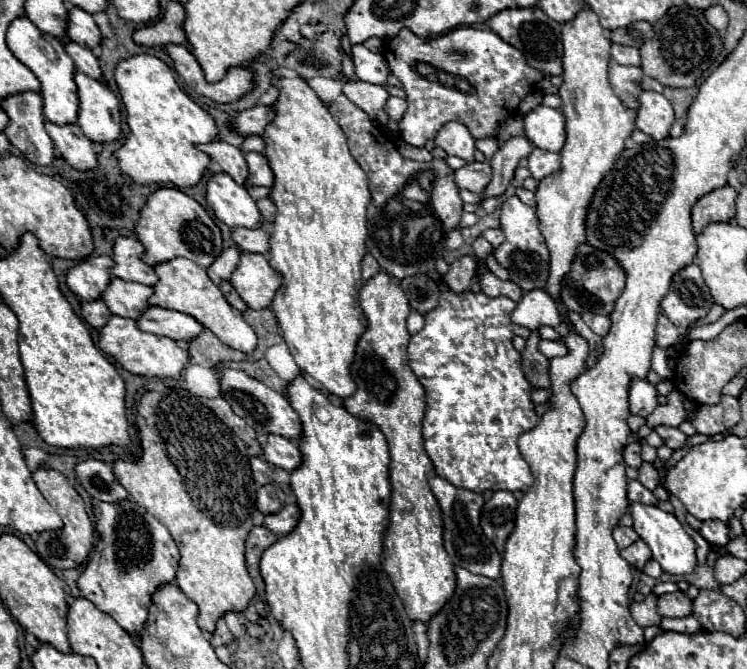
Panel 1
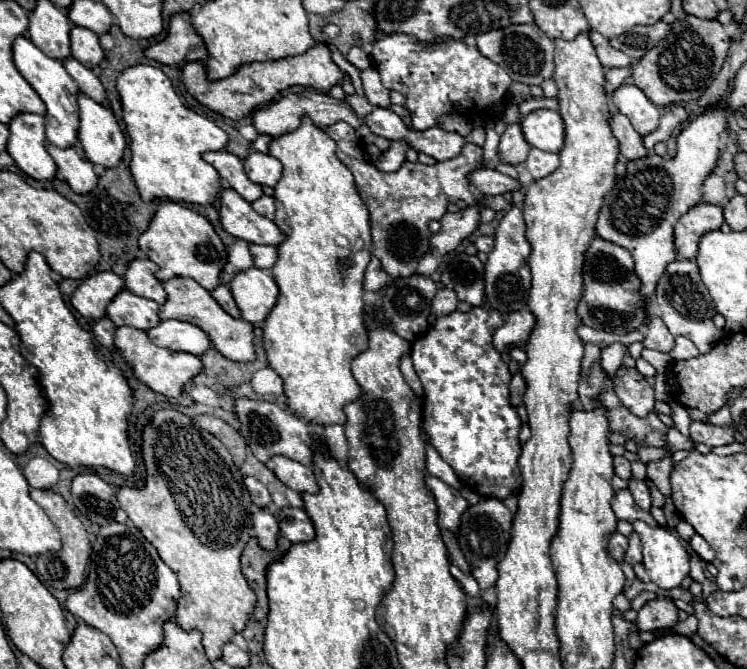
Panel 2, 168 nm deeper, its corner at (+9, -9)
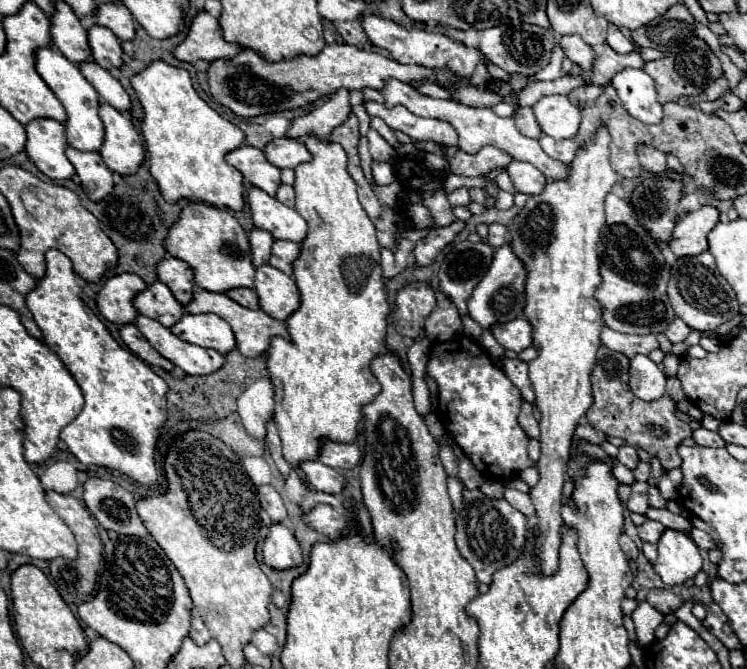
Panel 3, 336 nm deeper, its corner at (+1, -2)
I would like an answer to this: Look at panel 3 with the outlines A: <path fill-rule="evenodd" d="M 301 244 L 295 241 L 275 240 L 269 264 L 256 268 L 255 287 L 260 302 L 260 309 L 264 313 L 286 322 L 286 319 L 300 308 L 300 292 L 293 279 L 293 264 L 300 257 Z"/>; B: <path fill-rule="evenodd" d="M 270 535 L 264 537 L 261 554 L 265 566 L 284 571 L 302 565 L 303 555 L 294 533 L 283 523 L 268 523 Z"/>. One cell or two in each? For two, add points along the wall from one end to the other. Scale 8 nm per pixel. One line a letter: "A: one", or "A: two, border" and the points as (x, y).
A: two, border (269, 264), (281, 270), (292, 276)
B: one

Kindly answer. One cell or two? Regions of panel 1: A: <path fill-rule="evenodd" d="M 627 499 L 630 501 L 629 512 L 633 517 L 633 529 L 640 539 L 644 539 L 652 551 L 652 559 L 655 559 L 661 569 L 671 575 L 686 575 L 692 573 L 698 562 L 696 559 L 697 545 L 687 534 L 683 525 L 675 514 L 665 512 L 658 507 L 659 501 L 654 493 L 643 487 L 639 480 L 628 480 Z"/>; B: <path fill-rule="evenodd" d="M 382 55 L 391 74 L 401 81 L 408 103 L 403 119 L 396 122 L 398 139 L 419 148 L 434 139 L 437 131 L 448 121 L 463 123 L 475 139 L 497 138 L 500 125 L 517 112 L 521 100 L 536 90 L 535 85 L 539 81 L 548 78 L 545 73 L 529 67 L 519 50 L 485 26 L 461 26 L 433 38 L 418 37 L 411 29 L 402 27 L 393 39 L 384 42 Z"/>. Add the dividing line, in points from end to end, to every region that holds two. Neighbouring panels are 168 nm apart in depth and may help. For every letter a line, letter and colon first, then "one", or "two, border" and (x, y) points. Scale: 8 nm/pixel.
A: two, border (630, 504), (642, 502), (657, 506)
B: one

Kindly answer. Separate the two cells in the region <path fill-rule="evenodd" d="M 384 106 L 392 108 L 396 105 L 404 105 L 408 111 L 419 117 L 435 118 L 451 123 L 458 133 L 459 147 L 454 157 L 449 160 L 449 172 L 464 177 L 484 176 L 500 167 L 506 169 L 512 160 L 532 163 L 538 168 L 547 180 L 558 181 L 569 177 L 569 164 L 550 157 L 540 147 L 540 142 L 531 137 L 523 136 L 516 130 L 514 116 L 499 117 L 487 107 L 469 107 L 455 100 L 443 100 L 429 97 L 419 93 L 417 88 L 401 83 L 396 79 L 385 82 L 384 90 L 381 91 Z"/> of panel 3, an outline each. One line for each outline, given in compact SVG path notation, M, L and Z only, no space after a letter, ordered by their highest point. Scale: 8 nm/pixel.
M389 79L385 82L384 90L381 91L384 99L384 106L392 108L396 105L404 105L408 111L418 115L419 117L435 118L451 123L459 138L459 151L464 151L469 155L478 153L478 150L484 146L490 145L513 157L513 160L525 161L532 163L538 168L547 180L558 181L569 177L569 164L550 157L540 147L540 142L531 137L523 136L523 133L516 130L514 124L514 116L505 118L499 117L492 111L492 108L487 107L469 107L455 100L443 100L429 97L419 93L417 88L401 83L396 79Z
M487 145L473 155L464 153L464 151L456 151L454 157L449 160L448 171L454 175L474 178L484 176L500 167L506 169L512 160L513 157L502 149Z

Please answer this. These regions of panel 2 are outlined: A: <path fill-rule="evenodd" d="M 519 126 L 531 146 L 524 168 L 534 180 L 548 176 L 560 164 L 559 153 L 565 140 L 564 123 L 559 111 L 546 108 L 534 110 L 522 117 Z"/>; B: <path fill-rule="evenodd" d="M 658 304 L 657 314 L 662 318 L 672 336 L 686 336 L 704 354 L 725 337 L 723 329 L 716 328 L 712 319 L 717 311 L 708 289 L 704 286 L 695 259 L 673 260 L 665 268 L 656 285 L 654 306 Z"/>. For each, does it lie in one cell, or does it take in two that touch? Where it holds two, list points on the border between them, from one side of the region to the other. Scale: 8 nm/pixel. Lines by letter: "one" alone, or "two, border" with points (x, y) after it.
A: two, border (531, 147), (538, 147), (544, 151), (558, 153)
B: one

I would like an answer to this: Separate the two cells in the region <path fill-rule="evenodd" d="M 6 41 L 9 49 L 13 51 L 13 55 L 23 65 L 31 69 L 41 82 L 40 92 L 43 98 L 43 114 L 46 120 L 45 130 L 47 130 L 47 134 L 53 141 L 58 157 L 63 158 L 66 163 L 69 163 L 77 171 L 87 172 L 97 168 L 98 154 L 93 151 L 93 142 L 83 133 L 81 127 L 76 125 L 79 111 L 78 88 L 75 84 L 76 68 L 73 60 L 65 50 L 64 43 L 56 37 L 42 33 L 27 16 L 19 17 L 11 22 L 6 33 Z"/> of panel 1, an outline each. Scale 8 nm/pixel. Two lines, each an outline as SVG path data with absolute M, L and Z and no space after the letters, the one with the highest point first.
M27 16L11 22L6 33L6 41L13 55L31 69L41 82L40 92L45 120L60 126L76 124L79 111L78 88L75 84L76 68L65 50L64 43L56 37L42 33Z
M46 121L45 130L53 141L58 157L63 158L73 169L87 172L97 168L98 154L93 151L93 142L79 125L60 126Z

